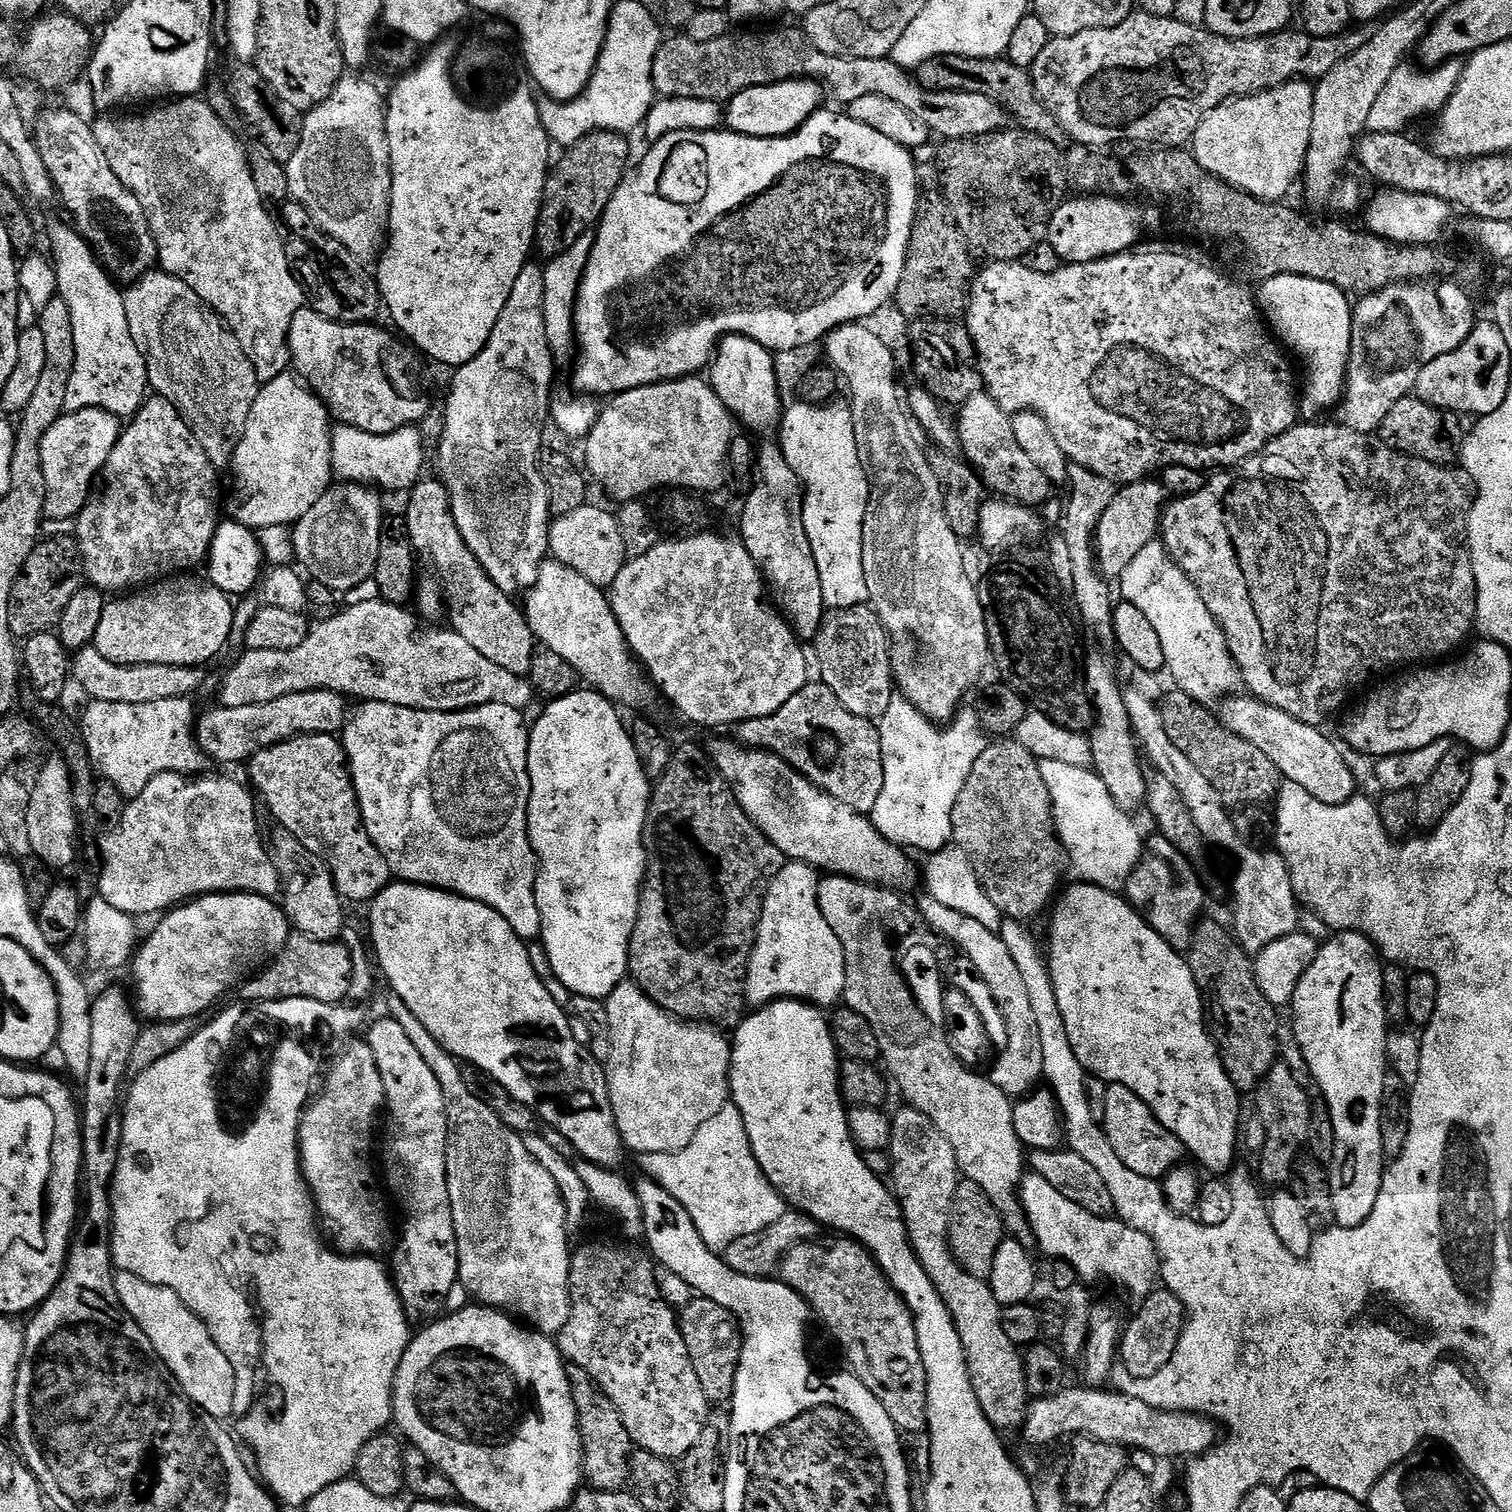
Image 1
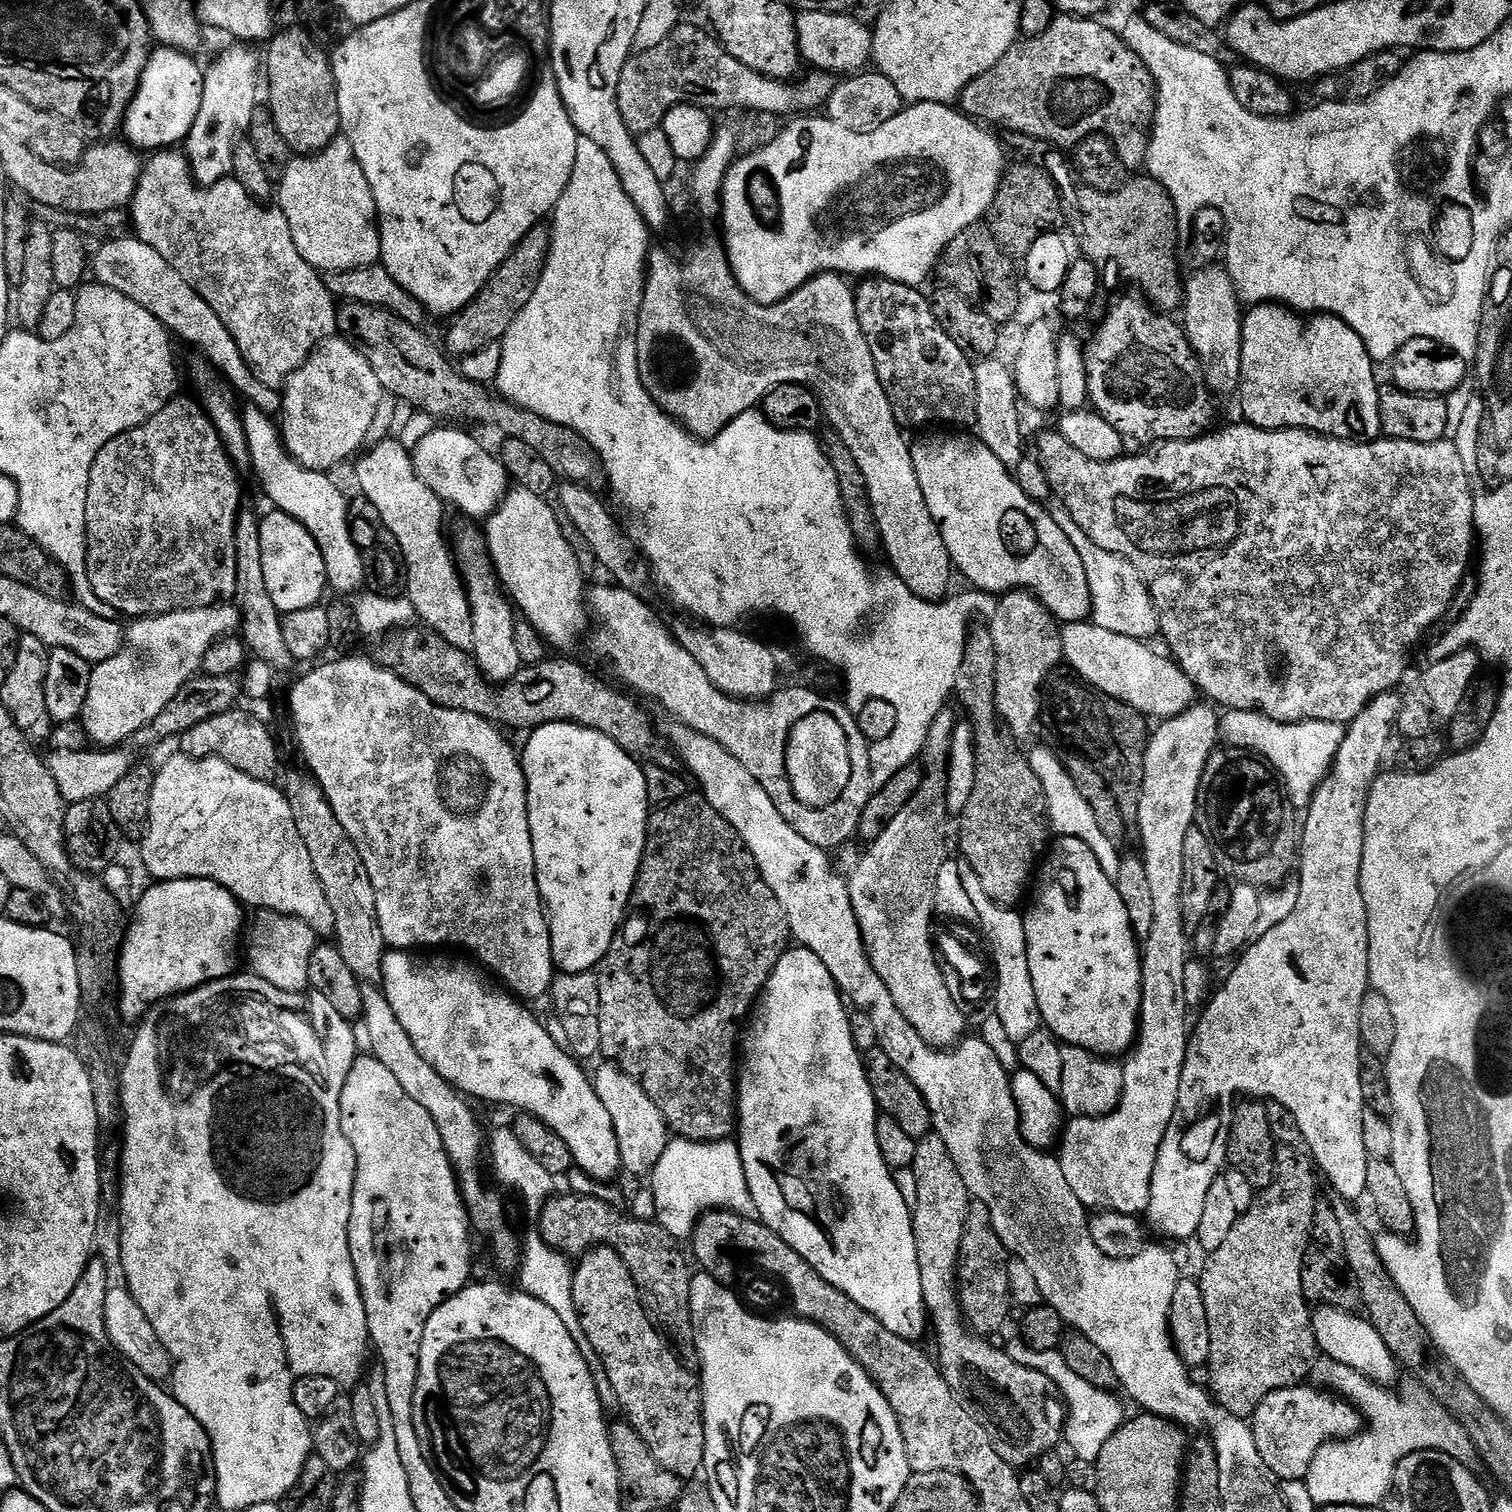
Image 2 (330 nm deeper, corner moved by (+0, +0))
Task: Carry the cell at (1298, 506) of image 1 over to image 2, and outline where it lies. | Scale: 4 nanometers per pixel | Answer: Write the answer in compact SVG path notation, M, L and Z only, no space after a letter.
M1239 422L1233 428L1228 428L1225 432L1220 432L1217 436L1205 434L1194 440L1166 440L1163 441L1153 452L1144 452L1141 456L1131 456L1125 454L1118 460L1110 462L1098 462L1094 458L1086 458L1079 450L1074 450L1066 438L1058 430L1044 432L1036 440L1036 451L1034 456L1039 460L1042 470L1046 472L1049 479L1051 495L1065 508L1082 526L1082 534L1090 538L1102 550L1113 552L1122 557L1126 562L1138 570L1138 574L1143 578L1144 585L1148 588L1148 593L1152 596L1152 601L1156 607L1156 612L1160 615L1160 632L1164 640L1168 643L1167 651L1171 659L1180 665L1181 670L1191 678L1193 684L1201 693L1204 692L1213 705L1224 710L1233 712L1260 712L1263 716L1274 718L1283 724L1297 724L1303 720L1317 720L1318 722L1330 722L1331 724L1349 725L1358 714L1362 712L1369 702L1376 696L1384 692L1391 692L1397 686L1396 683L1404 676L1404 652L1408 652L1444 615L1448 612L1448 607L1452 604L1452 599L1456 596L1456 591L1460 588L1460 582L1468 570L1468 559L1472 556L1472 540L1474 544L1474 529L1476 526L1476 502L1477 497L1472 496L1472 484L1468 481L1470 470L1462 462L1462 454L1458 454L1455 443L1451 439L1445 438L1433 444L1423 444L1422 442L1406 442L1405 440L1389 440L1381 438L1371 442L1357 442L1355 440L1336 440L1332 436L1322 436L1318 432L1308 432L1304 428L1277 428L1269 430L1266 428L1253 428L1247 422Z

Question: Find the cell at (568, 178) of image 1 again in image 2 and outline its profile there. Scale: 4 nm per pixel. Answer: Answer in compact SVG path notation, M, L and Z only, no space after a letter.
M547 227L531 228L524 235L522 242L518 242L516 249L501 262L498 270L486 282L484 289L463 310L456 313L449 323L453 324L448 328L447 351L453 357L463 358L478 350L486 350L486 346L500 344L503 341L506 330L514 322L514 318L518 318L526 302L530 302L551 248L552 233Z

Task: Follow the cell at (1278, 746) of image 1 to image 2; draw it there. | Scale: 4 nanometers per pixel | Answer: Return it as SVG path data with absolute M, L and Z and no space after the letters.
M1091 622L1066 624L1062 631L1058 643L1063 663L1081 680L1113 700L1128 704L1145 718L1177 716L1191 708L1197 699L1198 689L1180 665L1163 651L1147 648L1145 641L1114 634L1114 630L1102 630L1102 626Z

